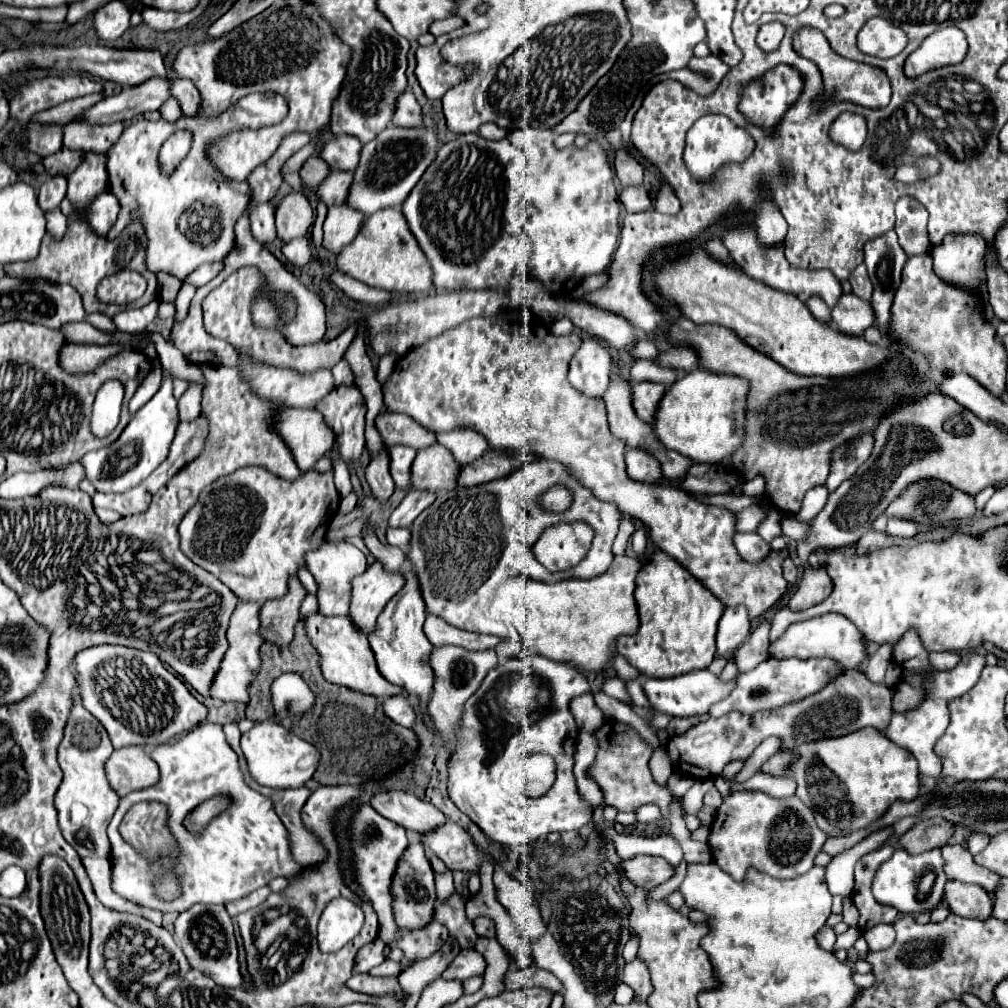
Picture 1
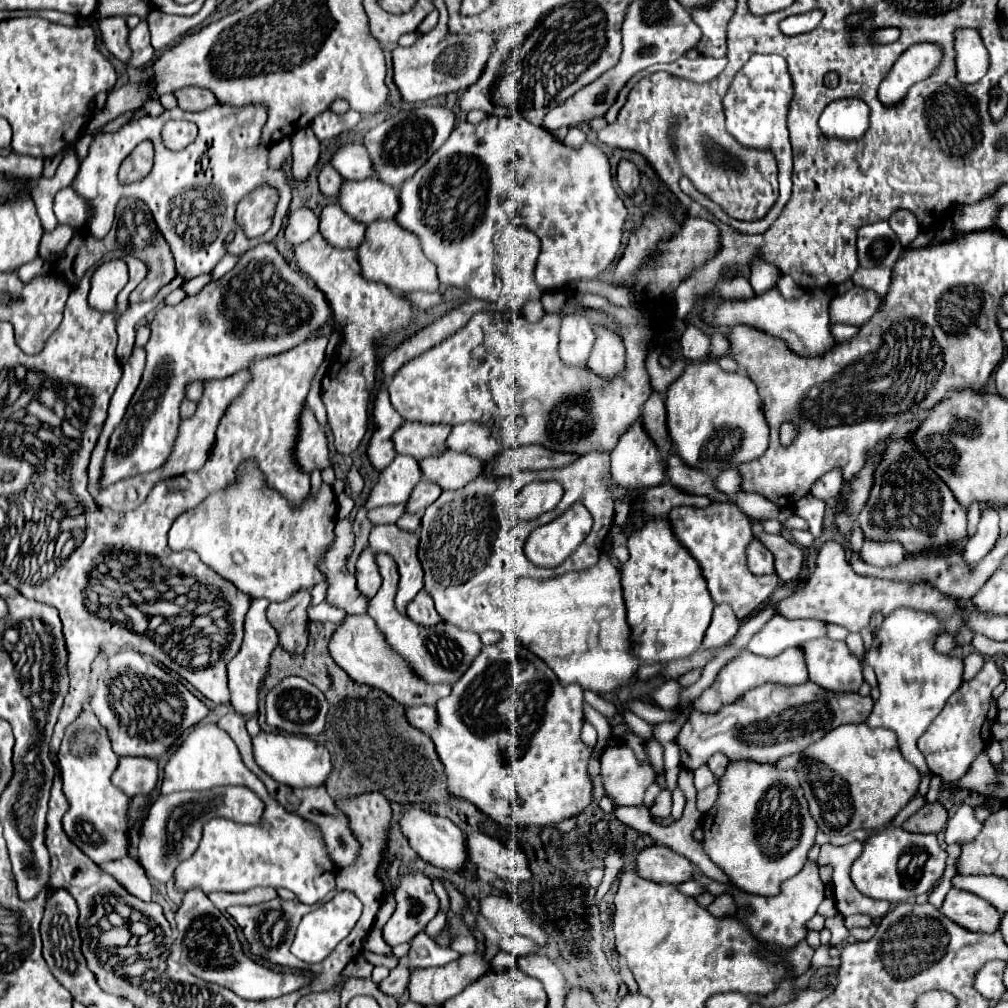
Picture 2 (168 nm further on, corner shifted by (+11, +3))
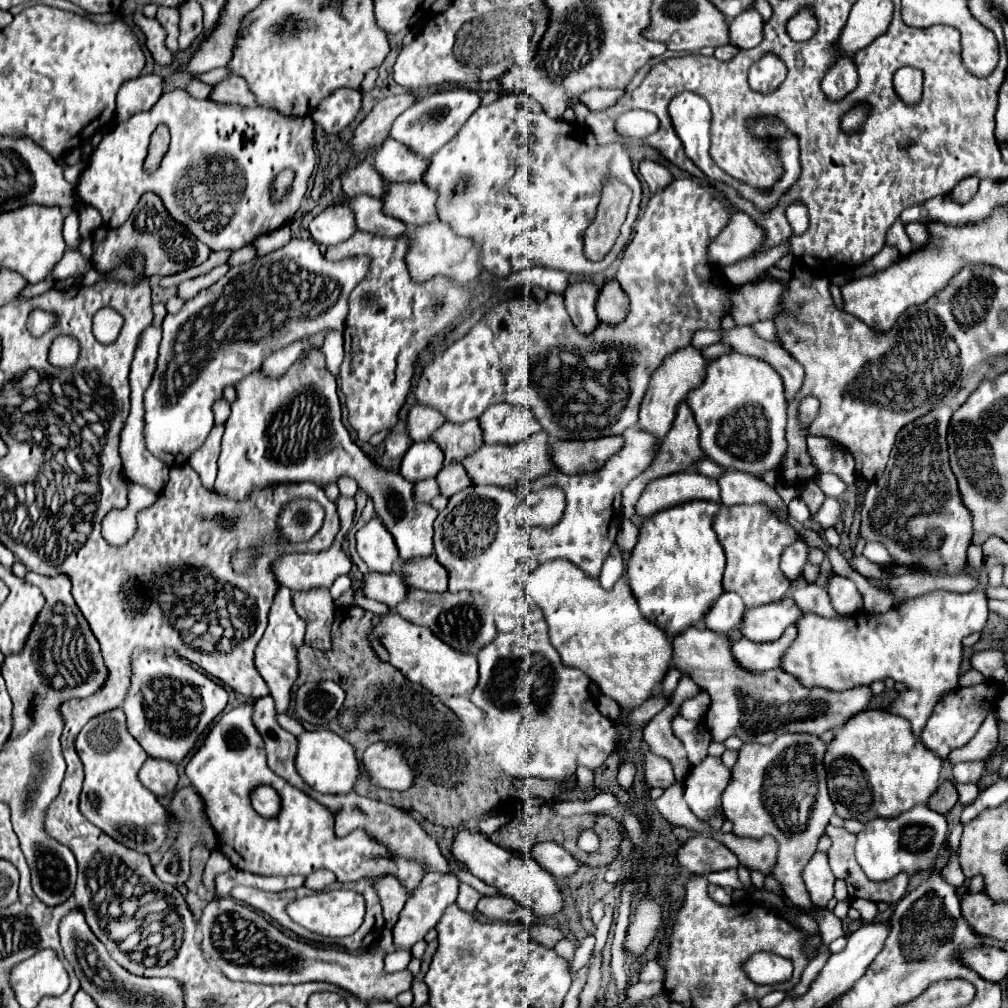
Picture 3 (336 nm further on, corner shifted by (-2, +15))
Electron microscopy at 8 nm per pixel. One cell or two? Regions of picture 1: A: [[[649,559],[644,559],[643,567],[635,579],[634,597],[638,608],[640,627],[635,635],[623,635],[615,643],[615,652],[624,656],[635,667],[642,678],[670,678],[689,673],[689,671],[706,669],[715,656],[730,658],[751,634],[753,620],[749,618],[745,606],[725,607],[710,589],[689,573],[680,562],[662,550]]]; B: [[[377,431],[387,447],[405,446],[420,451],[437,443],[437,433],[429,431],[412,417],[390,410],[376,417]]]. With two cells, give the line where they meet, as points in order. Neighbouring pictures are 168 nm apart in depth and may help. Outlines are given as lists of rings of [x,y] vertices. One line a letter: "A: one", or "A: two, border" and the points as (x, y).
A: two, border (725, 607), (716, 627), (715, 644), (717, 655)
B: one

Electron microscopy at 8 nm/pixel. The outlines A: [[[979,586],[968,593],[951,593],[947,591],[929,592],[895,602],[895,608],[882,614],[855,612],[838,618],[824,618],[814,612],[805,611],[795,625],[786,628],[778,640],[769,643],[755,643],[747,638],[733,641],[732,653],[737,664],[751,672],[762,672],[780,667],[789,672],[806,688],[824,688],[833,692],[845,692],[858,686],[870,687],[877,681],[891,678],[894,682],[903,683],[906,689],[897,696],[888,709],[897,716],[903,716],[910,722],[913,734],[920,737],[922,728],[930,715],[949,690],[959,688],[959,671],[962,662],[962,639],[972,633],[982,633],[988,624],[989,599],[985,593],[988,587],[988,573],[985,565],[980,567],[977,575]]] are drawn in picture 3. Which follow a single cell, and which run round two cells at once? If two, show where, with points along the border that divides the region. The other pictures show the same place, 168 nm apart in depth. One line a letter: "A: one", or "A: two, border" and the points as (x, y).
A: two, border (795, 625), (796, 634), (779, 659), (779, 666)

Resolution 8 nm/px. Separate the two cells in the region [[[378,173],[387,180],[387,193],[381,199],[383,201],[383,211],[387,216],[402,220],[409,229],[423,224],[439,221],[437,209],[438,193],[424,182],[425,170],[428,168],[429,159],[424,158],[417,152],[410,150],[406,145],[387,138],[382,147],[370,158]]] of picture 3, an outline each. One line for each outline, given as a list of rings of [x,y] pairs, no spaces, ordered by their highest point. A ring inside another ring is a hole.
[[[391,137],[383,142],[370,160],[387,183],[424,182],[429,165],[429,159]]]
[[[389,182],[387,193],[381,200],[383,201],[383,211],[385,214],[402,220],[402,223],[407,224],[409,229],[439,221],[437,209],[438,193],[429,188],[425,182]]]

